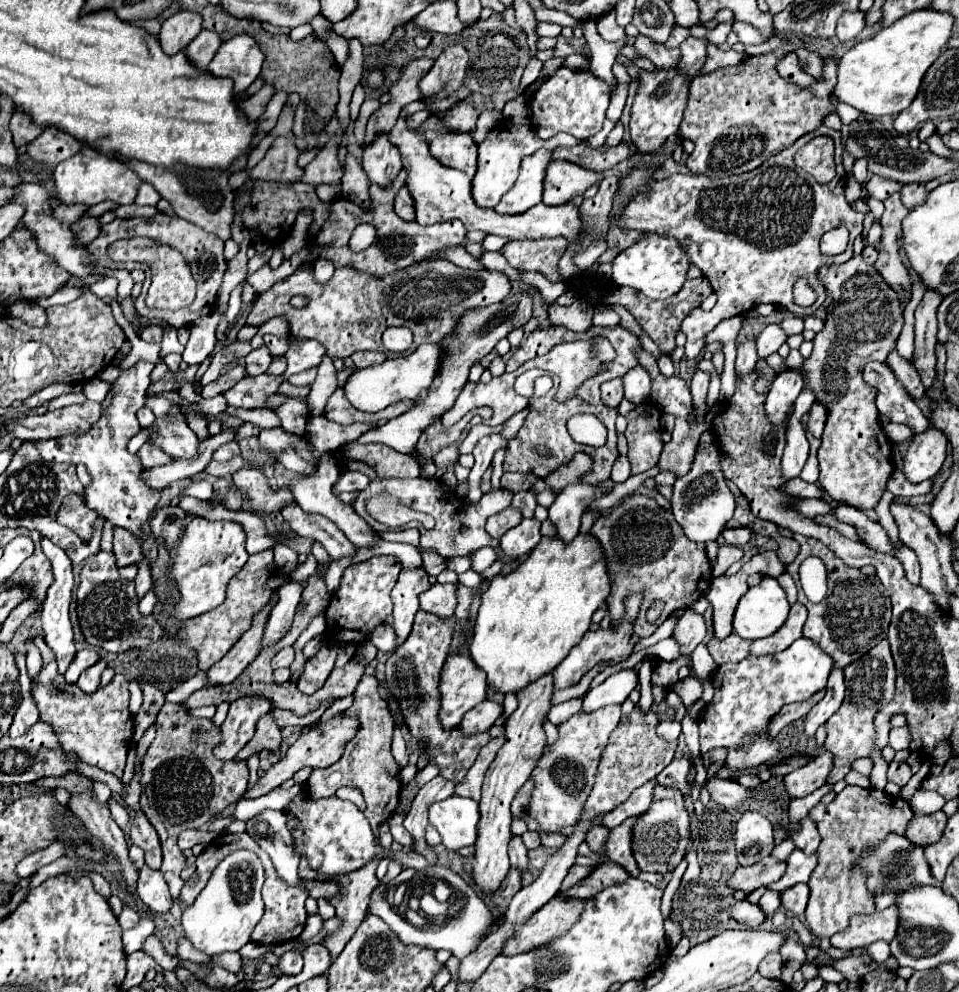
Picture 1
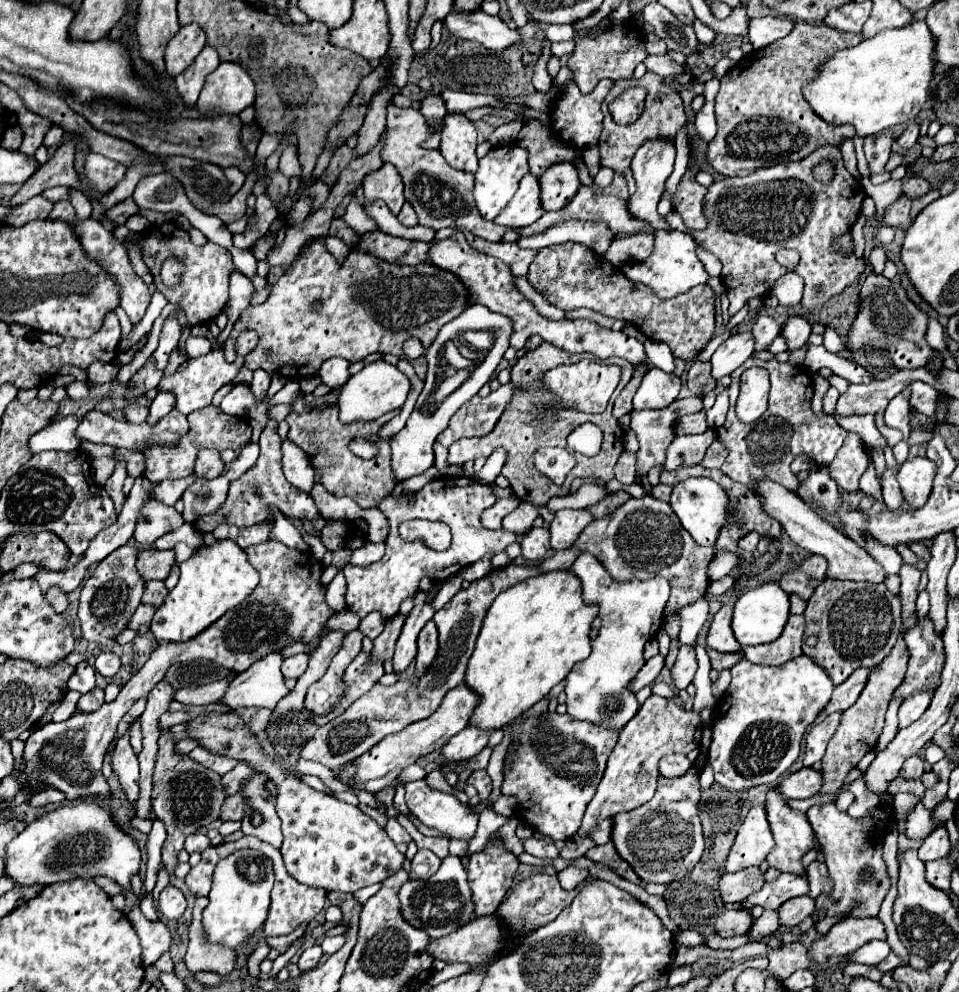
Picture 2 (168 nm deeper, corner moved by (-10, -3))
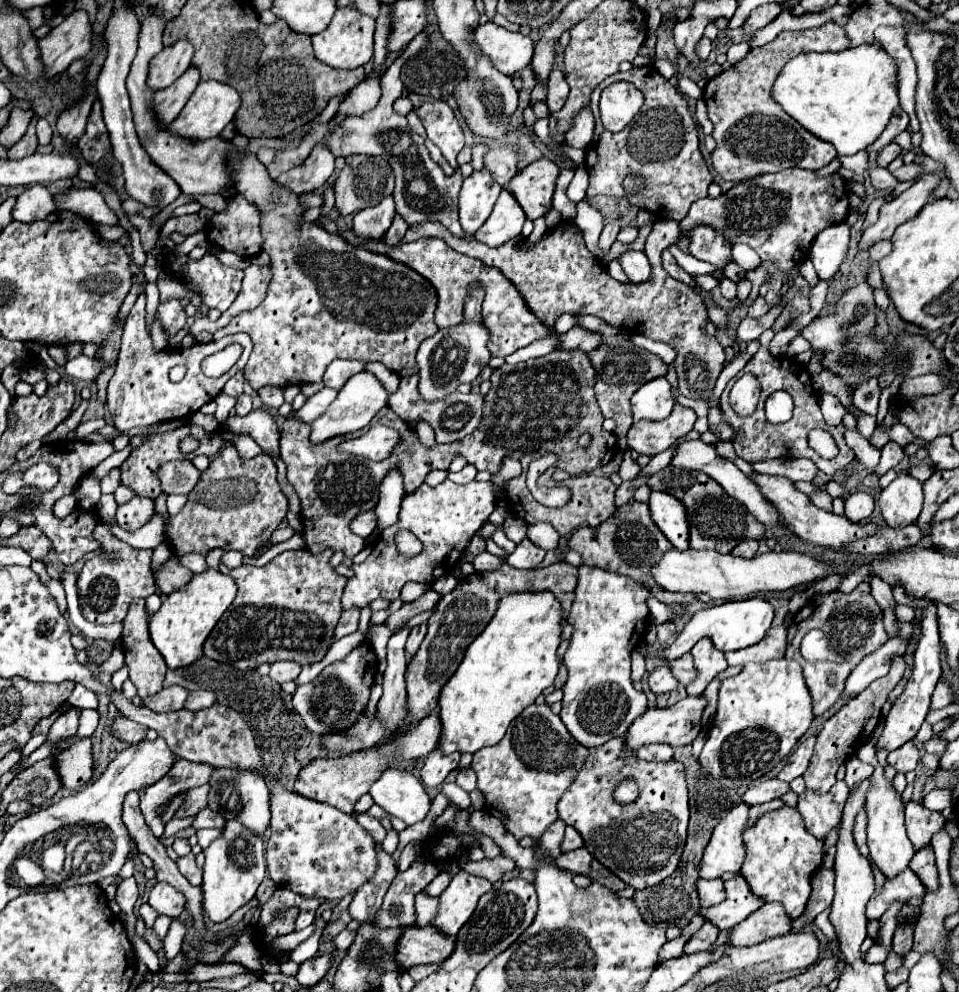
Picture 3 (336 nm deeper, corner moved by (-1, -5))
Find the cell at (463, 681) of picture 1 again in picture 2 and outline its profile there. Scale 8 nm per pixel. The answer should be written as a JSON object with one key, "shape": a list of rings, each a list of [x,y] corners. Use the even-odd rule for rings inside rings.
{"shape":[[[466,683],[458,685],[456,689],[450,689],[444,695],[440,709],[436,709],[428,719],[414,721],[412,725],[404,727],[400,733],[384,737],[384,741],[376,743],[368,753],[364,753],[362,757],[356,759],[358,771],[356,771],[356,785],[354,787],[376,793],[376,791],[382,791],[388,785],[392,785],[396,781],[396,777],[402,773],[402,769],[416,763],[418,757],[424,757],[432,751],[440,751],[456,733],[460,733],[468,725],[478,703],[480,703],[478,693],[474,693]]]}

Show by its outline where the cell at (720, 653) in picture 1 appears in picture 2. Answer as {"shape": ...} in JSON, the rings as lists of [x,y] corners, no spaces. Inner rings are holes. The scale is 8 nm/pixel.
{"shape":[[[706,649],[712,661],[712,667],[716,671],[724,671],[724,669],[732,669],[732,665],[736,665],[742,659],[742,653],[716,653],[714,649]]]}

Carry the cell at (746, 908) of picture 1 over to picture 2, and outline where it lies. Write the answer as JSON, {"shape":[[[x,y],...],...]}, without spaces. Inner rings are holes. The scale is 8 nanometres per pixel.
{"shape":[[[724,911],[718,919],[716,919],[716,931],[720,937],[734,937],[734,935],[744,935],[750,931],[750,927],[754,925],[754,917],[750,915],[750,911]]]}

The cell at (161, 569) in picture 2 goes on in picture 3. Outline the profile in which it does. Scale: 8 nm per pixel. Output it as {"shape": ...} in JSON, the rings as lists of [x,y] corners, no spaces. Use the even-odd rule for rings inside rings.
{"shape":[[[171,559],[155,573],[155,581],[157,581],[157,587],[161,589],[161,593],[169,595],[177,589],[183,589],[191,581],[191,575],[193,573],[187,567],[183,567],[179,561]]]}

